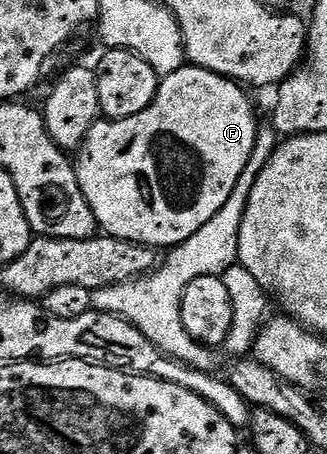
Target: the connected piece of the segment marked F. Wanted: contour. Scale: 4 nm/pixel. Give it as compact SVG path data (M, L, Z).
M182 65L175 73L164 76L158 82L155 97L151 101L151 105L147 105L147 109L143 109L143 113L135 113L135 117L126 119L98 118L91 125L90 131L75 155L79 189L83 189L83 197L87 197L87 205L91 205L91 209L95 213L98 228L106 236L154 249L175 248L183 241L187 241L187 237L191 237L191 233L199 233L199 229L203 229L203 225L207 225L207 221L211 221L211 217L215 217L215 213L219 213L219 209L223 209L227 197L231 197L231 193L235 193L235 185L239 181L239 177L243 177L243 169L247 169L247 161L251 161L251 153L257 144L259 118L257 119L256 113L253 112L253 103L245 96L245 91L246 88L242 84L228 79L225 75L208 71L206 67Z

